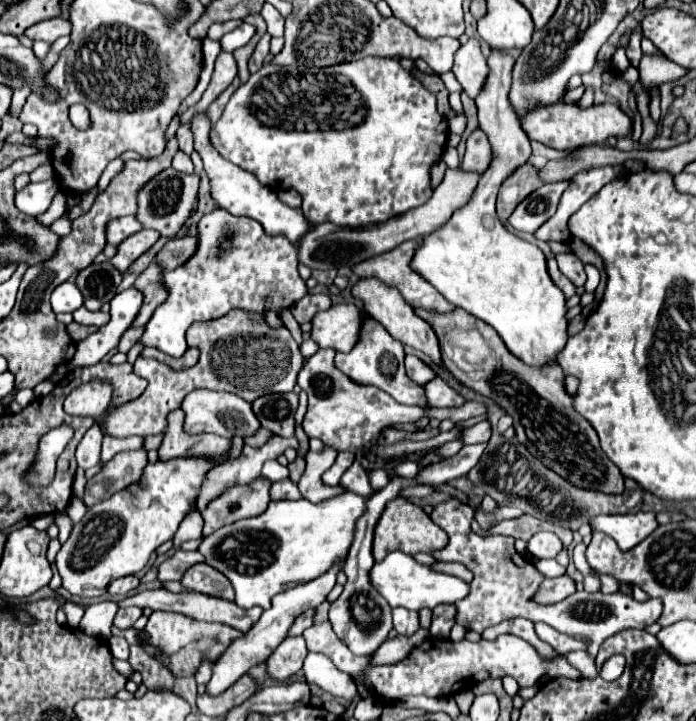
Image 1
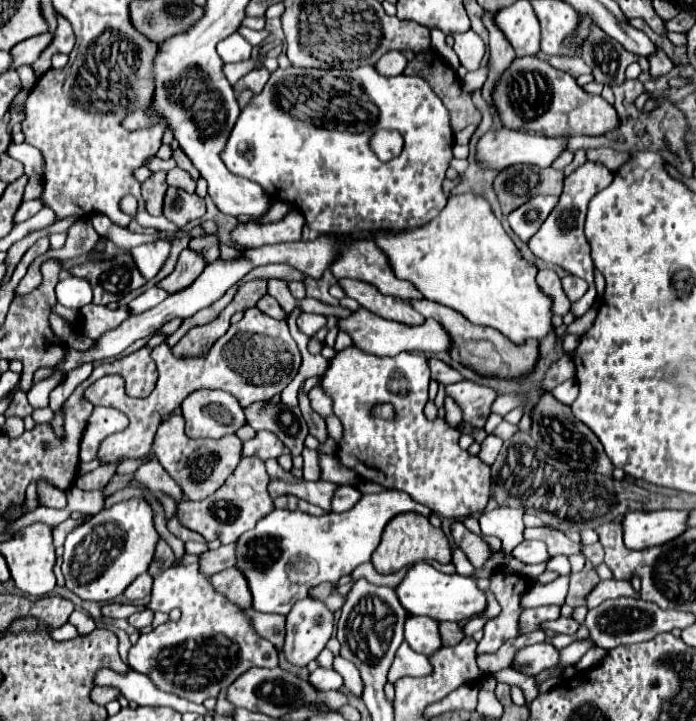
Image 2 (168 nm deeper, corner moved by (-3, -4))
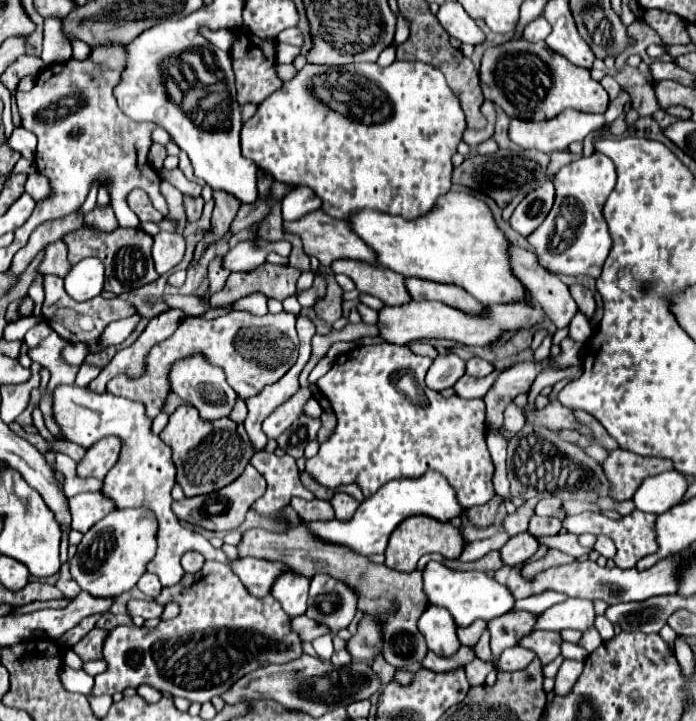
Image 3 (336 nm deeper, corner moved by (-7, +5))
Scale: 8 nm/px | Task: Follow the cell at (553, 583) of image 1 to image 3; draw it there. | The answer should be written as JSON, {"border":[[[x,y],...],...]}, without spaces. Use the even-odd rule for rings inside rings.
{"border":[[[512,611],[504,617],[496,617],[488,623],[490,629],[490,649],[494,657],[500,657],[500,653],[508,647],[514,647],[520,637],[528,635],[538,621],[540,615],[528,613],[528,611]]]}

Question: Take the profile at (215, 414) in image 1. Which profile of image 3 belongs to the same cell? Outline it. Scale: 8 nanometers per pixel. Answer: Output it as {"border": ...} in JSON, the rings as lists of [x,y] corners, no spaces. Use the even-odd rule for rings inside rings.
{"border":[[[200,355],[178,361],[172,367],[170,383],[172,383],[172,391],[176,395],[180,395],[186,403],[194,405],[198,409],[200,417],[204,417],[206,421],[216,421],[216,419],[222,419],[222,417],[230,417],[230,413],[232,413],[232,409],[238,401],[238,393],[226,383],[224,371],[216,369],[214,365],[208,365]]]}

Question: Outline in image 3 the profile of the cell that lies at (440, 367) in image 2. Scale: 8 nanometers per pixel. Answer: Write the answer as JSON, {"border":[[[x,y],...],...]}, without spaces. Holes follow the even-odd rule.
{"border":[[[472,357],[466,361],[466,373],[472,377],[484,377],[488,373],[494,371],[494,365],[490,365],[488,361],[480,359],[480,357]]]}

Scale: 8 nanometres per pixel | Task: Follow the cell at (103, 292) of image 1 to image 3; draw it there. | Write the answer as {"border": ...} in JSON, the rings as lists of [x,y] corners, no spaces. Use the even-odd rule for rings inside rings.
{"border":[[[82,227],[70,235],[64,237],[66,245],[68,245],[68,261],[70,265],[76,265],[80,259],[84,257],[98,257],[104,263],[106,269],[106,289],[120,295],[124,291],[132,291],[138,289],[154,279],[158,279],[158,273],[154,269],[154,261],[152,261],[152,237],[148,233],[144,233],[142,229],[124,229],[118,227],[110,233],[98,233],[92,231],[88,227]],[[84,235],[94,235],[94,237],[84,237]]]}

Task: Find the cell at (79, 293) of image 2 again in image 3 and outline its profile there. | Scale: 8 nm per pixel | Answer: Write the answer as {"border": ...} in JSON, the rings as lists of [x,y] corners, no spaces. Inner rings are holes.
{"border":[[[88,257],[80,263],[76,263],[70,273],[64,277],[66,293],[76,299],[92,299],[102,293],[104,287],[104,265],[96,257]]]}

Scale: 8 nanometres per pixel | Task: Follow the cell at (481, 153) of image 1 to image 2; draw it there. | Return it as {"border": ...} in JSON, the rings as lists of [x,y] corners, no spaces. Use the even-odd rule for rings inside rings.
{"border":[[[490,130],[486,132],[480,142],[478,142],[478,162],[482,168],[494,168],[494,170],[504,170],[504,166],[512,164],[532,164],[540,168],[548,168],[566,148],[568,148],[570,136],[558,136],[558,138],[548,138],[548,136],[536,136],[536,134],[524,134],[518,130]]]}

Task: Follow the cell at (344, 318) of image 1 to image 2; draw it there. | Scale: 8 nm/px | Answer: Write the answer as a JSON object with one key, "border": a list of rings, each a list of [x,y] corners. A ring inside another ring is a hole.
{"border":[[[360,308],[350,318],[342,318],[338,328],[348,330],[348,334],[352,334],[354,346],[358,346],[360,350],[364,350],[368,354],[376,354],[376,356],[396,356],[400,352],[414,352],[414,350],[436,354],[436,352],[448,352],[452,348],[450,334],[434,318],[426,318],[418,326],[406,326],[402,322],[392,322],[392,320],[380,318],[380,316],[364,310],[364,308]]]}

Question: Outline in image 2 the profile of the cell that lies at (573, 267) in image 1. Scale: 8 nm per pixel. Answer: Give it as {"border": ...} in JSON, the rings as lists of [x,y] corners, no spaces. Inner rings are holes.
{"border":[[[566,276],[566,278],[562,278],[562,288],[564,288],[564,294],[568,296],[568,300],[576,302],[576,300],[582,298],[588,284],[584,280],[576,278],[576,276]]]}

